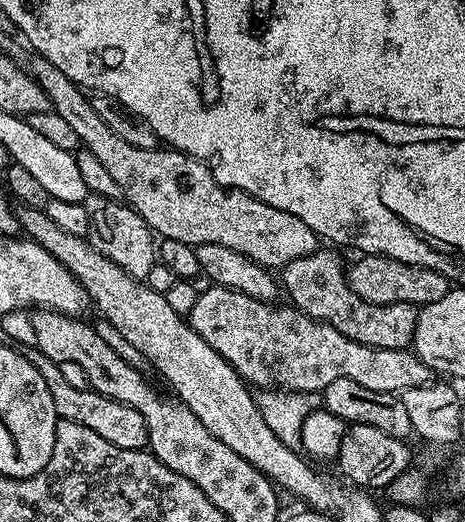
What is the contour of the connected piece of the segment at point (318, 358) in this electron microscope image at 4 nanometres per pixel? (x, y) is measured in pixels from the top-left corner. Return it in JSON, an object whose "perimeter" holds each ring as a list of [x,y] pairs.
{"perimeter":[[[215,283],[207,286],[205,293],[201,292],[196,302],[187,314],[186,320],[192,330],[222,359],[226,359],[240,373],[241,377],[248,382],[249,386],[257,387],[264,391],[275,387],[280,391],[294,393],[319,394],[334,379],[354,379],[354,383],[362,383],[362,387],[370,387],[370,391],[382,391],[383,393],[401,394],[410,387],[422,387],[433,380],[434,370],[422,359],[417,357],[411,348],[407,349],[375,349],[366,347],[366,343],[358,343],[354,339],[346,339],[342,331],[336,331],[321,321],[315,321],[310,315],[295,307],[283,309],[280,303],[271,301],[259,301],[250,295],[246,295],[240,289],[227,289]]]}

